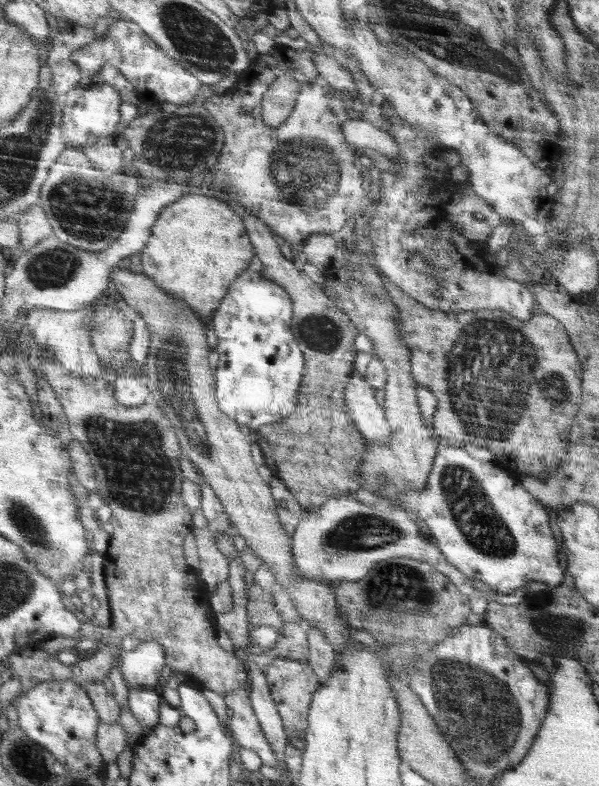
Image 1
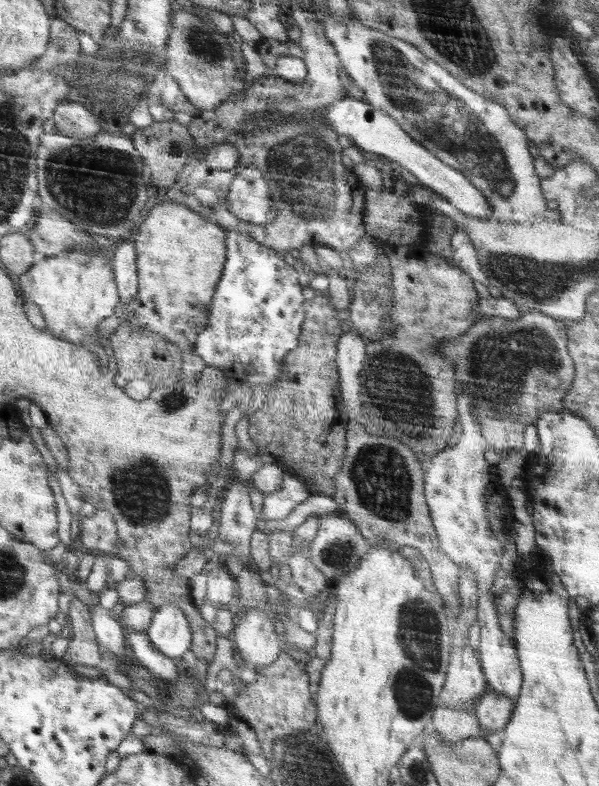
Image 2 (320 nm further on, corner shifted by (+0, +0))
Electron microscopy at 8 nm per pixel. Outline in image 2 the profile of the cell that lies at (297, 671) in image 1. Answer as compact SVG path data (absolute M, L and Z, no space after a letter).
M284 650L278 658L266 666L256 668L257 679L246 684L243 699L234 700L233 706L242 719L251 725L261 744L262 755L273 756L272 744L278 738L286 738L300 731L312 732L315 728L317 708L310 696L306 667L301 666Z

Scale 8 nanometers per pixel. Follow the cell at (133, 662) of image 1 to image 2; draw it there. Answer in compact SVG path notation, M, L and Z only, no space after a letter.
M166 603L158 608L147 633L166 656L176 660L182 659L193 645L194 631L190 619L178 603Z

